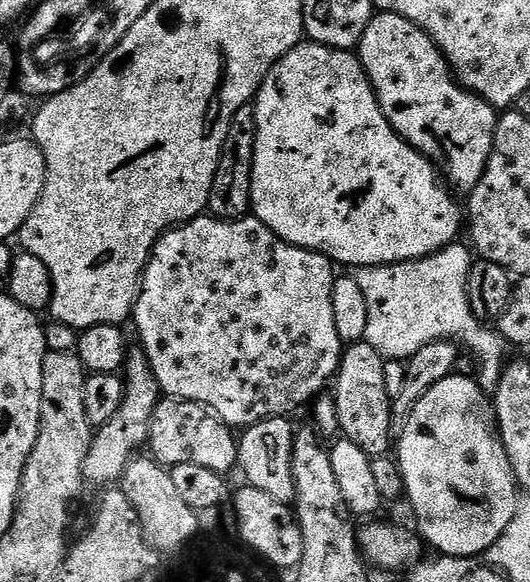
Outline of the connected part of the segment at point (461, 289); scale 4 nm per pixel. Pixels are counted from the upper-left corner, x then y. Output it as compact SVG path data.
M468 245L445 246L426 258L396 262L390 266L359 266L352 278L367 300L367 332L364 342L386 360L408 360L426 344L451 342L470 350L481 369L481 391L496 395L501 377L510 361L511 347L496 329L477 319L467 300L467 276L475 258Z

